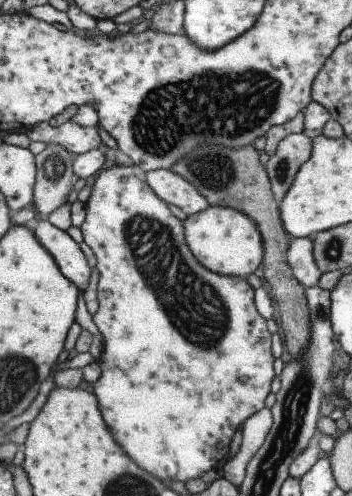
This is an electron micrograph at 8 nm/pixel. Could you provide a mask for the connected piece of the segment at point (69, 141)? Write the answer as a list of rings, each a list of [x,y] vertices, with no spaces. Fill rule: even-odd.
[[[74,121],[61,127],[55,127],[50,122],[45,122],[36,128],[29,129],[27,136],[29,141],[62,145],[77,156],[105,148],[99,128],[81,126]]]

